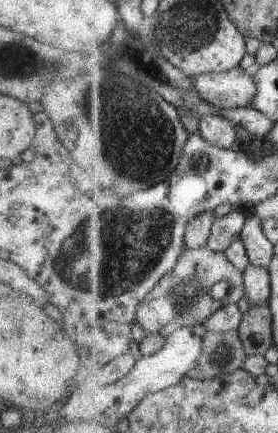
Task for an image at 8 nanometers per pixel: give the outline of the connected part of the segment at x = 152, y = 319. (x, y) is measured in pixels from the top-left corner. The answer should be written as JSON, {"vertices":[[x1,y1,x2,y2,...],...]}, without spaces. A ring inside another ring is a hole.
{"vertices":[[185,248,175,269,168,272,142,300,137,309,136,321,148,334,160,334,167,338,177,329,200,326,221,307,236,304,245,292,245,272,229,260,225,252,203,248]]}

